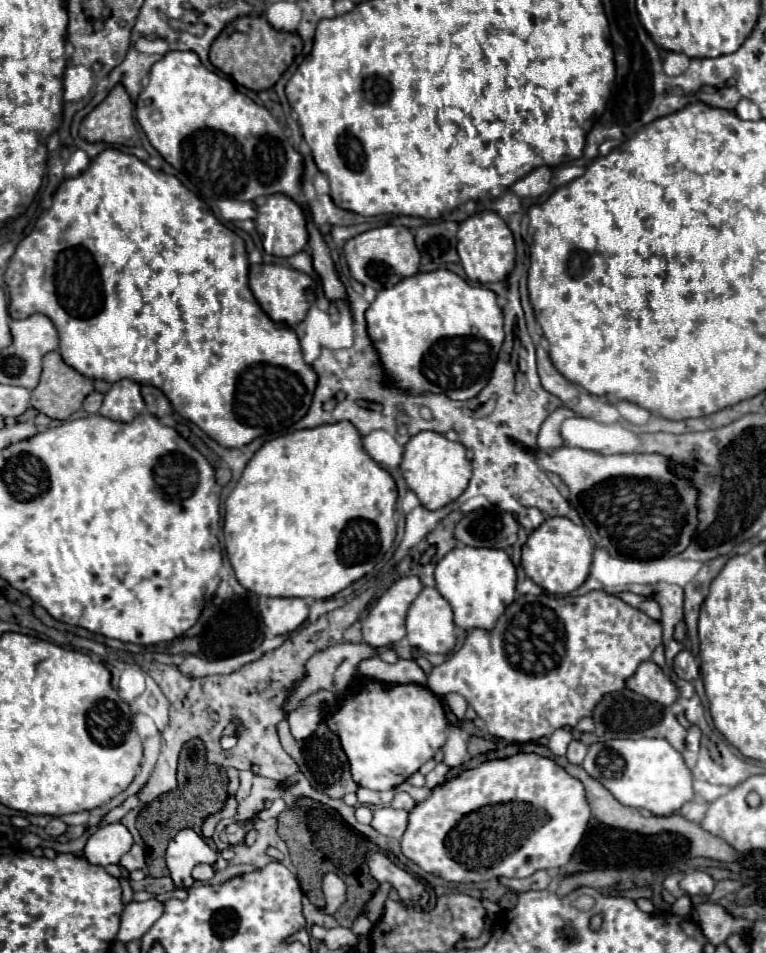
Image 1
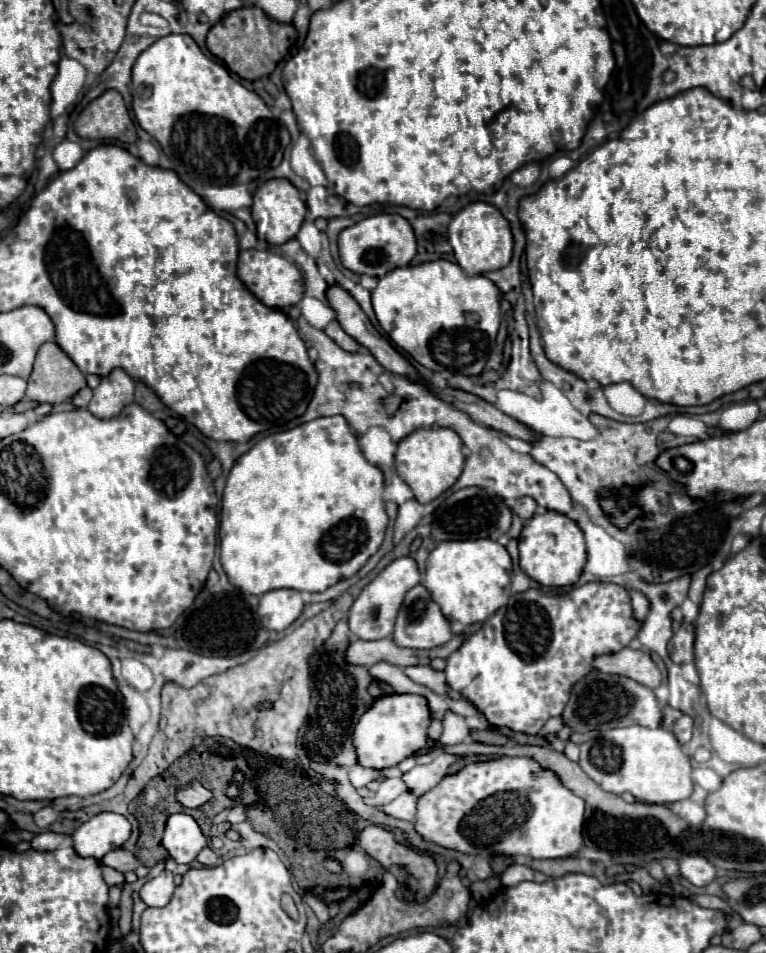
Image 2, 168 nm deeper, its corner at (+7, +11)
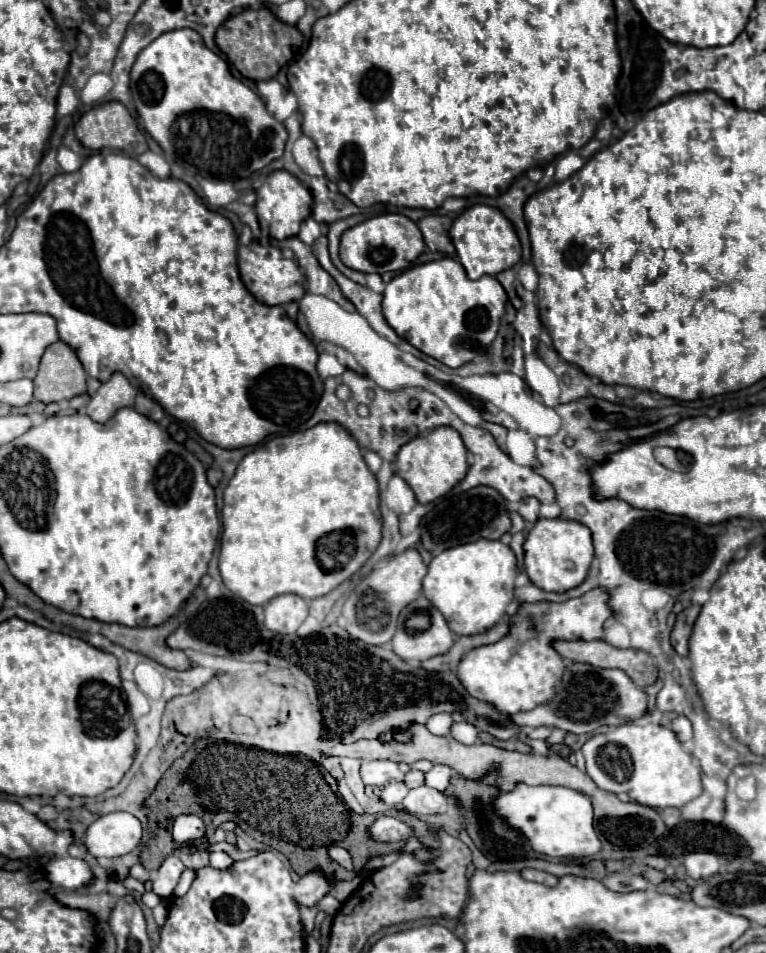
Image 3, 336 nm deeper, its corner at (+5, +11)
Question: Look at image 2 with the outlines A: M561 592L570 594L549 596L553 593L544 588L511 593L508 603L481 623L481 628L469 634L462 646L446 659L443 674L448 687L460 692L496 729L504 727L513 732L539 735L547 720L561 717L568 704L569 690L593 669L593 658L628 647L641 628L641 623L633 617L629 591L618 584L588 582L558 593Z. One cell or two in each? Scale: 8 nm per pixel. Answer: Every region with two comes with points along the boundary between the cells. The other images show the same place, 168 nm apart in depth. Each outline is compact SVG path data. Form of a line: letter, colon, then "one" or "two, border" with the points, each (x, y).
A: one

